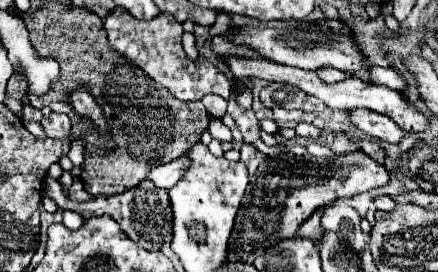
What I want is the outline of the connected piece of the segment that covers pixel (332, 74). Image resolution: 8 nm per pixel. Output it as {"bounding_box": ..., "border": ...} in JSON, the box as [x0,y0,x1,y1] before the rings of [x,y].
{"bounding_box":[317,67,347,83],"border":[[[323,67],[323,69],[319,69],[317,71],[317,75],[319,75],[319,79],[323,79],[325,83],[337,83],[337,81],[343,81],[347,75],[343,73],[343,71],[337,71],[337,69],[327,69],[327,67]]]}

